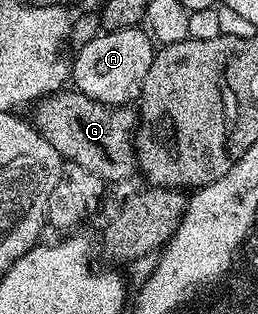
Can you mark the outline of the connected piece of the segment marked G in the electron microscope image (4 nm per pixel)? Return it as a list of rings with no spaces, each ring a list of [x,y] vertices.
[[[72,87],[62,88],[32,106],[32,124],[59,151],[65,161],[87,167],[102,182],[121,181],[137,169],[139,113],[129,105],[104,105]]]

